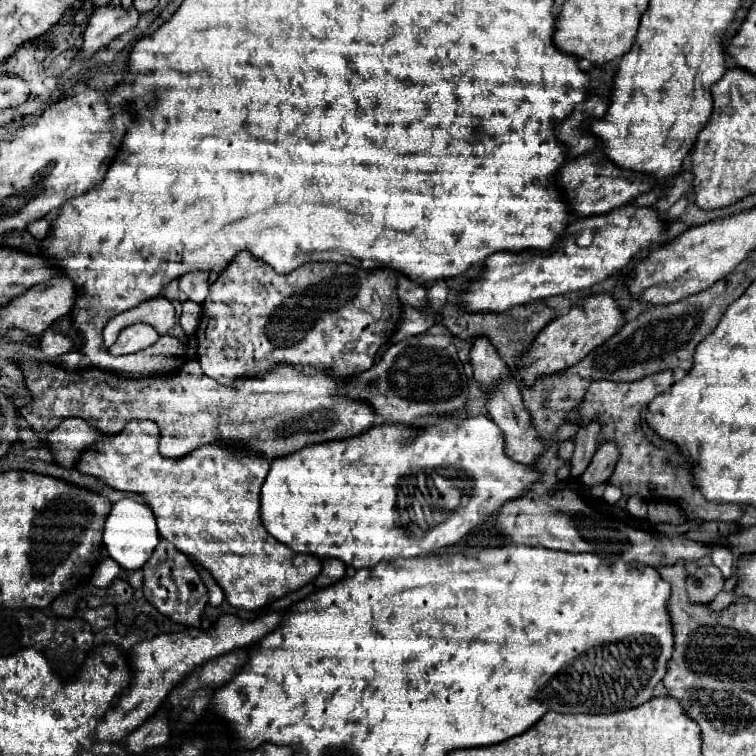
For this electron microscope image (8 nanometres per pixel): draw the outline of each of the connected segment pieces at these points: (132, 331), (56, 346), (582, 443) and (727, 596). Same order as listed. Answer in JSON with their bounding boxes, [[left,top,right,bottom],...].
[[108,323,158,355],[40,329,74,359],[572,419,600,477],[710,589,735,611]]

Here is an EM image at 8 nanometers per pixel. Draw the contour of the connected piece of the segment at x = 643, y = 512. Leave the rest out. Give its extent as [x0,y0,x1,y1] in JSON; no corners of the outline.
[628,495,648,517]

